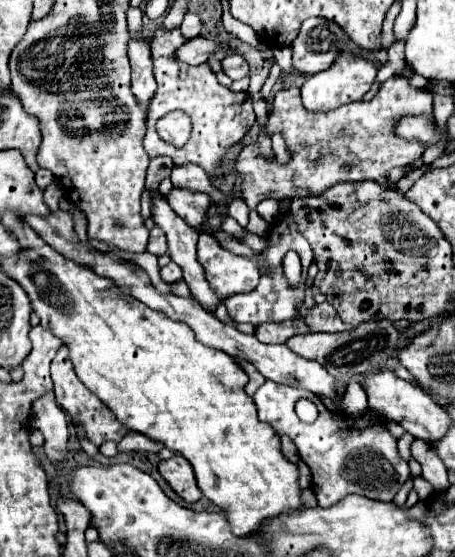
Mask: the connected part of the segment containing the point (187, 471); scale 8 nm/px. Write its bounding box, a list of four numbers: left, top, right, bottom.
[159,455,203,503]

